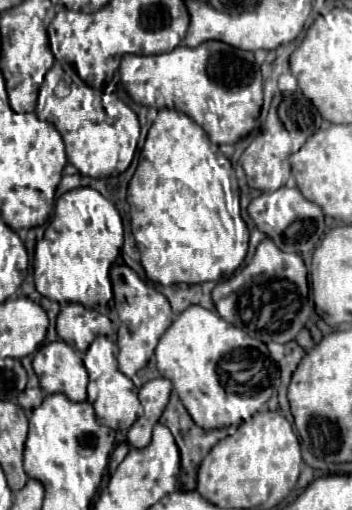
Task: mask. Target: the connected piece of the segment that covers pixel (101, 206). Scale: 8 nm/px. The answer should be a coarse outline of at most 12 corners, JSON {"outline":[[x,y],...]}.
{"outline":[[93,188],[59,196],[35,288],[85,308],[113,297],[122,218]]}

